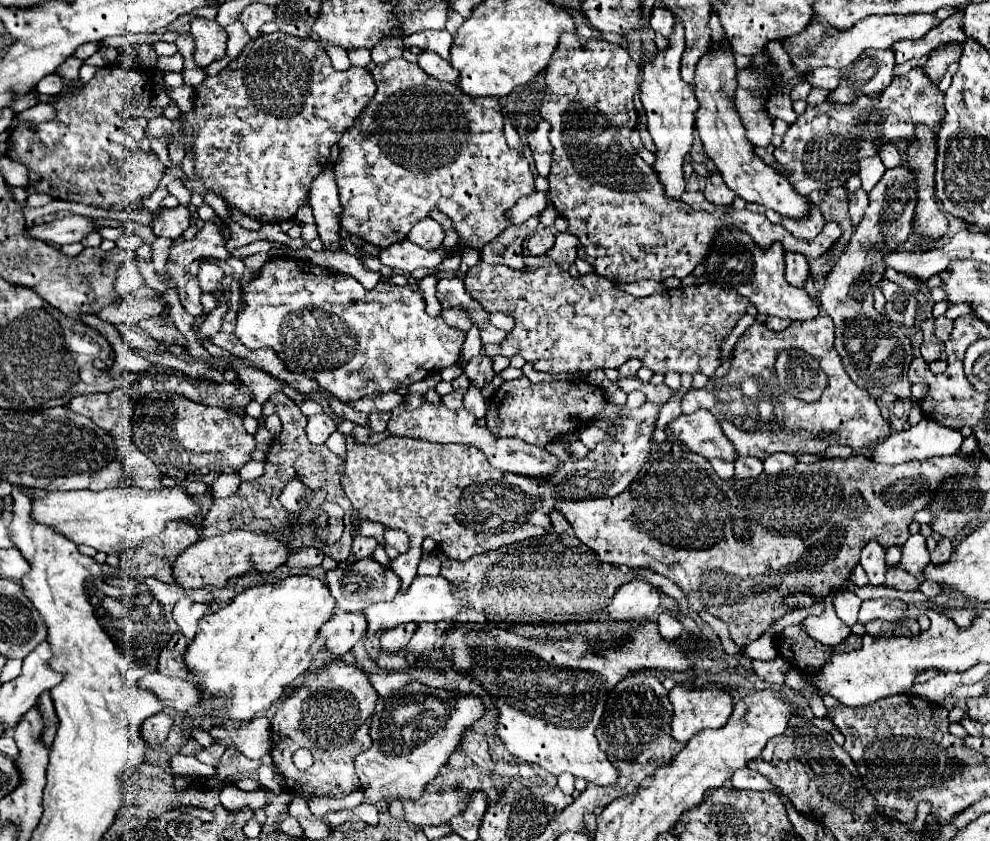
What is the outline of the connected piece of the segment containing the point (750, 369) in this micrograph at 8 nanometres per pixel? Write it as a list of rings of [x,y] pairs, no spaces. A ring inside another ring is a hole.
[[[823,310],[813,320],[795,320],[783,332],[773,332],[755,322],[737,342],[733,364],[733,370],[719,378],[713,390],[687,392],[681,408],[683,414],[691,414],[699,406],[713,406],[713,414],[725,414],[725,426],[741,426],[741,456],[765,458],[773,452],[818,454],[833,444],[869,450],[891,434],[889,422],[877,408],[877,400],[867,390],[855,386],[843,370],[841,358],[833,348],[833,322]],[[793,348],[815,354],[821,370],[827,374],[827,388],[817,402],[793,398],[777,384],[777,354]]]

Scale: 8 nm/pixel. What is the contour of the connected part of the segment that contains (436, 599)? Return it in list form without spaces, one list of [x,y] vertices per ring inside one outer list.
[[[417,576],[407,590],[397,592],[393,602],[379,602],[379,604],[373,604],[365,610],[365,616],[369,618],[369,626],[367,626],[365,634],[371,640],[379,634],[383,634],[385,630],[407,624],[407,622],[441,622],[441,620],[447,622],[447,620],[455,620],[455,616],[465,612],[465,608],[469,608],[469,606],[459,604],[459,598],[455,596],[453,582],[449,582],[443,576]]]

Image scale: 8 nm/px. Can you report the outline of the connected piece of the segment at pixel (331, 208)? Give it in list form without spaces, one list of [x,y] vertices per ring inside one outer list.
[[[325,168],[311,184],[309,190],[311,196],[311,206],[313,206],[313,216],[315,224],[319,228],[319,237],[326,249],[339,251],[339,214],[341,214],[341,204],[337,196],[337,184],[335,184],[335,174],[331,168]]]

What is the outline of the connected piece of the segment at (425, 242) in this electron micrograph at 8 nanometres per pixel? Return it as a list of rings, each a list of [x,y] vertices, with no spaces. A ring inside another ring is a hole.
[[[425,218],[421,222],[417,222],[411,232],[407,234],[407,240],[413,242],[413,244],[419,244],[423,248],[437,248],[445,238],[445,230],[441,228],[439,222],[431,220],[431,218]]]

